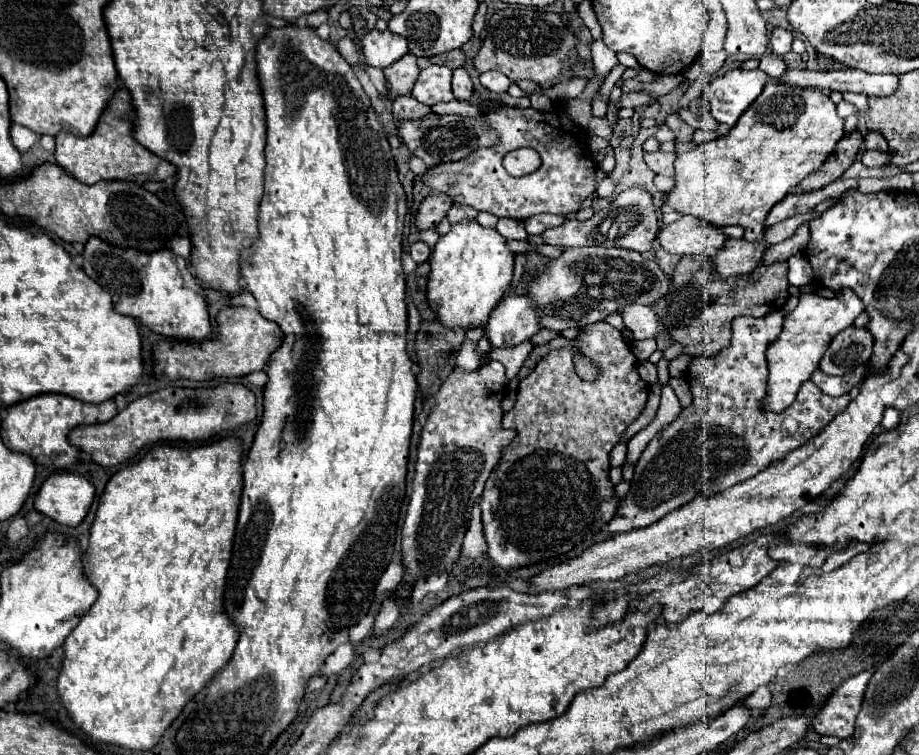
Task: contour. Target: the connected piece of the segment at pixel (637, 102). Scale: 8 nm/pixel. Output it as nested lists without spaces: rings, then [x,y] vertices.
[[[630,92],[630,94],[622,96],[622,108],[638,108],[638,106],[652,104],[652,102],[656,102],[656,100],[648,94],[642,94],[642,92]]]

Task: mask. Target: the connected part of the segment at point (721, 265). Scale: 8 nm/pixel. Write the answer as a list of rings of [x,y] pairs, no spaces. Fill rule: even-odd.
[[[730,238],[726,242],[726,248],[718,256],[714,256],[716,274],[720,278],[728,278],[732,274],[748,274],[756,270],[758,266],[762,266],[764,252],[768,246],[770,244],[766,242],[766,238],[758,242],[748,242],[744,238],[740,240]]]

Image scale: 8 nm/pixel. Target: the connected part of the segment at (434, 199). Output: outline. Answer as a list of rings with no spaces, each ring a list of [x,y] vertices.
[[[432,192],[430,196],[426,196],[416,214],[418,230],[436,228],[442,222],[442,218],[446,216],[446,212],[450,210],[450,206],[452,206],[452,200],[440,192]]]

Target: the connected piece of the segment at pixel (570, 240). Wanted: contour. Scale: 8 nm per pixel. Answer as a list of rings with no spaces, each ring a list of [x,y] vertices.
[[[630,188],[622,192],[616,200],[610,202],[604,210],[594,214],[590,220],[566,220],[558,228],[544,230],[542,242],[556,246],[556,248],[570,248],[570,246],[592,246],[592,244],[610,244],[614,248],[628,248],[636,252],[648,252],[652,250],[652,244],[656,240],[658,232],[658,220],[656,212],[652,208],[652,196],[646,194],[642,188]]]

